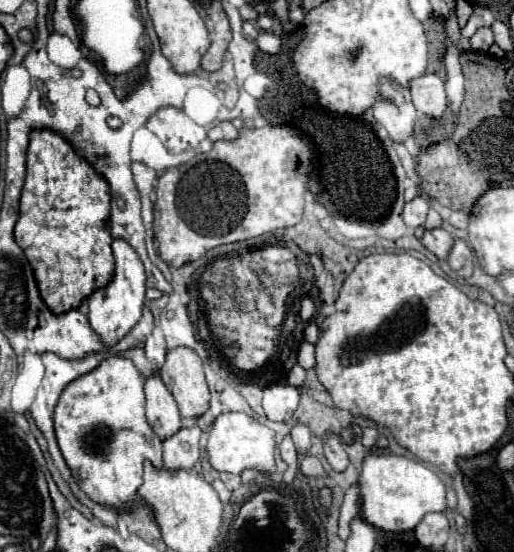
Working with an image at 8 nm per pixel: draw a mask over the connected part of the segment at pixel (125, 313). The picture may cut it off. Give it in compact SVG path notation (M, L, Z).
M114 239L112 251L114 251L114 259L116 259L116 269L114 269L112 281L106 287L96 289L88 297L88 305L90 305L88 319L90 319L92 329L102 337L104 345L114 345L138 323L144 301L146 301L146 287L144 287L146 273L144 273L144 265L142 265L140 257L136 255L136 251L132 251L132 247L124 239Z

